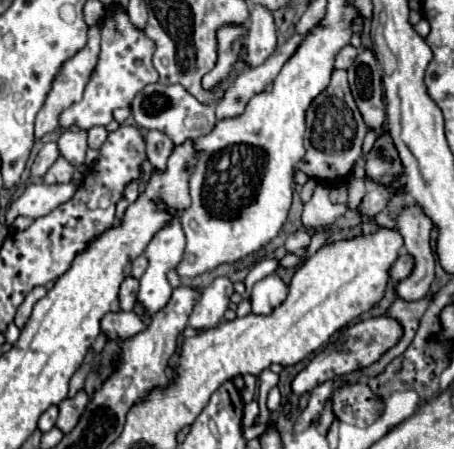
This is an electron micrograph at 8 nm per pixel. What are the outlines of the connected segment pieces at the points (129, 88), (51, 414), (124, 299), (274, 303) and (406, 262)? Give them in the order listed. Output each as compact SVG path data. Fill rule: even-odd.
M110 5L106 11L106 17L102 19L102 51L98 65L84 89L84 97L80 103L74 103L72 107L64 109L60 113L58 125L62 129L70 127L80 127L88 131L94 125L108 125L112 121L112 111L116 107L130 107L132 99L148 85L156 83L158 75L152 65L152 53L154 53L154 43L144 35L144 31L138 31L126 11L120 7Z
M50 407L48 411L44 411L44 415L40 415L38 419L38 429L42 433L48 433L54 425L56 425L56 417L58 417L58 407Z
M126 277L120 293L118 293L118 305L122 311L132 311L134 303L136 303L136 295L138 295L138 281L134 277Z
M272 273L266 279L258 281L252 289L250 303L252 303L252 313L254 315L270 315L288 295L288 287L284 281Z
M400 255L398 259L396 259L396 263L392 263L392 267L390 267L390 279L392 281L402 281L402 279L406 279L408 275L410 275L410 271L412 271L412 265L414 265L414 259L410 257L410 255Z

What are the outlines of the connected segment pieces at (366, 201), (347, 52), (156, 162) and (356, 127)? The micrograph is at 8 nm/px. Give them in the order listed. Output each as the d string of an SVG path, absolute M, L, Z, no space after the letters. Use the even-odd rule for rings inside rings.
M370 183L366 185L366 195L362 199L362 203L358 205L358 213L362 213L364 217L376 217L390 201L390 191L384 189L382 185L376 185L376 183Z
M346 45L338 55L336 55L336 63L334 63L334 69L348 69L354 59L356 59L356 49L352 45Z
M148 131L144 135L144 143L146 143L146 155L148 155L152 167L164 171L166 161L174 149L174 143L160 131Z
M334 71L326 91L322 91L306 111L306 133L304 133L306 155L300 159L296 169L326 187L336 187L340 183L346 183L352 175L354 165L362 157L362 141L366 129L368 127L350 93L346 71Z

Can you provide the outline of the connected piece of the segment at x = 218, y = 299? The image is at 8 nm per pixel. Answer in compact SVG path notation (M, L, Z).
M216 277L206 289L200 291L200 297L190 315L190 325L196 329L216 327L230 305L232 293L232 281L228 277Z

